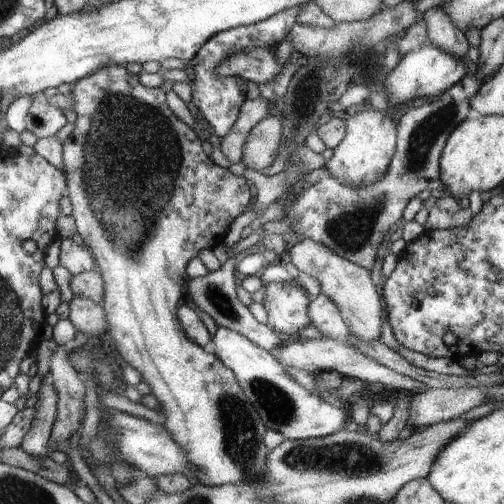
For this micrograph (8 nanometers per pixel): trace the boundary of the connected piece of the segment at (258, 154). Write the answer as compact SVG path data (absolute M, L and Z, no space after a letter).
M270 113L252 127L242 148L240 162L259 173L268 170L278 155L282 140L282 121L277 113Z

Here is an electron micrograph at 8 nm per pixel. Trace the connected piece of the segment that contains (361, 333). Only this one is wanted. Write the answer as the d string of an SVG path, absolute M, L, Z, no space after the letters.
M304 238L288 248L290 260L299 272L304 272L318 279L320 290L328 296L340 310L340 316L350 328L352 336L360 342L378 342L382 336L382 298L374 286L368 269L355 265L352 261L332 252L324 244Z

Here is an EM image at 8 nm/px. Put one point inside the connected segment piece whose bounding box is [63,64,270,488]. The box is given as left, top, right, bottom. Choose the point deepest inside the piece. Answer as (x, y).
(179, 196)

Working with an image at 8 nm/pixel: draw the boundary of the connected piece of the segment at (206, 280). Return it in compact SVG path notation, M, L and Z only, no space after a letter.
M234 258L232 262L225 262L218 270L208 271L204 276L190 277L188 282L188 303L199 313L206 312L209 314L216 326L239 332L242 336L248 337L259 345L260 348L272 353L272 350L282 346L285 337L270 325L260 323L250 313L248 307L238 299L236 295L237 285L234 279L234 266L236 265L236 258Z

